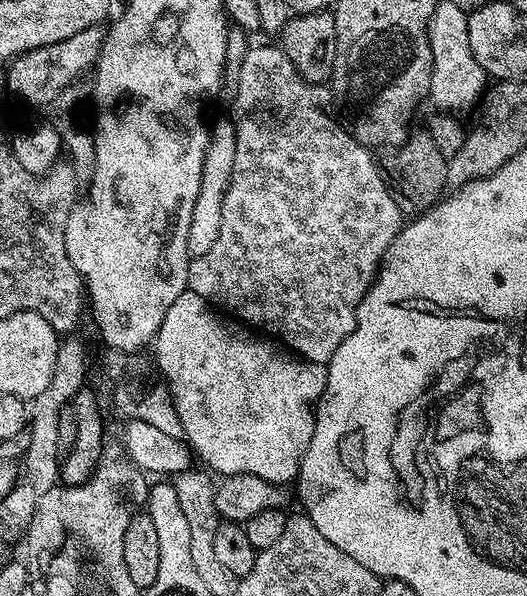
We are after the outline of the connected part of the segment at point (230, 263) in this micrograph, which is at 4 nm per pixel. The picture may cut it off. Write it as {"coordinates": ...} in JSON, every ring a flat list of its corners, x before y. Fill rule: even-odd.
{"coordinates":[[273,46,273,48,249,47,235,76,236,101,232,104,232,112,236,115,236,124,234,123,236,145,234,146,234,166,222,202,222,226,218,230,218,238,214,242,214,246,210,246,210,250,206,250,204,254,195,257,189,263,188,288,198,293,201,298,217,309,231,314,237,321,243,322,261,333,269,332,269,334,264,333,269,337,277,336,281,340,279,343,285,349,299,354,303,359,315,364,327,365,328,361,334,358,338,346,342,346,342,342,354,330,358,306,368,292,368,287,376,279,380,263,388,253,389,246,394,242,396,235,400,233,402,213,396,204,396,199,392,196,391,188,388,187,388,181,381,165,372,157,375,155,364,145,359,144,347,127,331,111,328,113,324,109,327,104,328,107,330,104,329,89,324,84,311,84,302,79,298,70,294,70,294,62,290,62,290,58,286,58,283,48,279,46]]}

